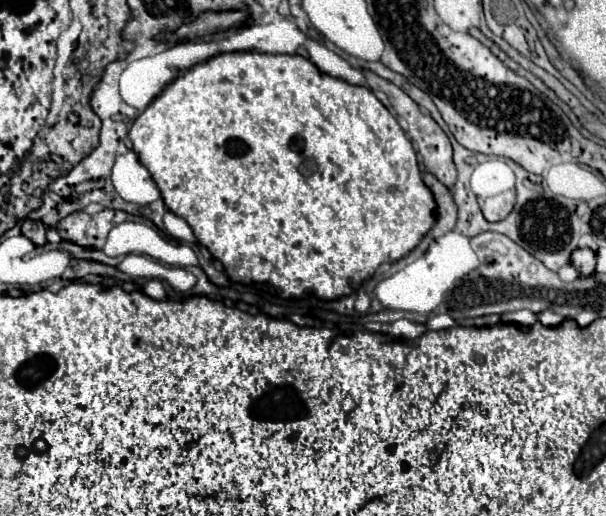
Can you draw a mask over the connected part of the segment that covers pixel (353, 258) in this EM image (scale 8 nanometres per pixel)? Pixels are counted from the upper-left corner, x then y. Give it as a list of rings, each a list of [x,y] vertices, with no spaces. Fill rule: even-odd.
[[[222,53],[214,59],[196,65],[182,77],[172,81],[132,123],[132,149],[140,163],[154,177],[166,207],[182,217],[214,259],[218,259],[230,281],[234,283],[270,283],[282,299],[314,295],[322,301],[332,301],[354,293],[362,281],[370,279],[382,263],[394,263],[406,257],[436,223],[436,201],[432,191],[422,181],[416,153],[410,139],[400,129],[396,117],[374,97],[366,87],[348,85],[342,79],[320,73],[314,63],[300,55],[258,55],[258,53]]]

